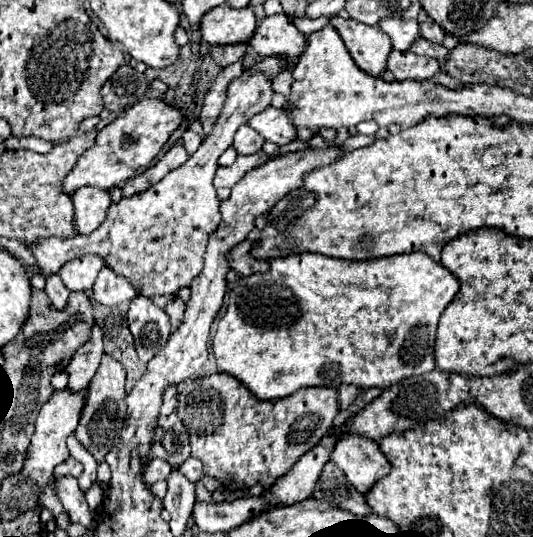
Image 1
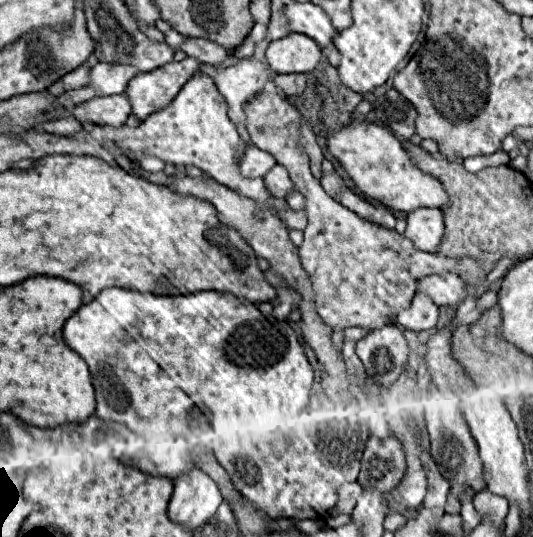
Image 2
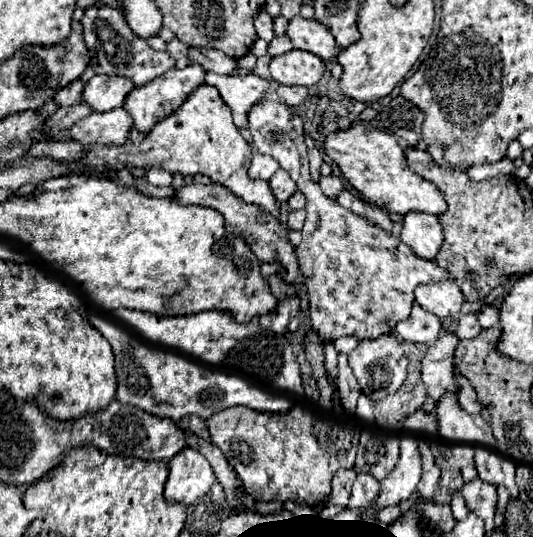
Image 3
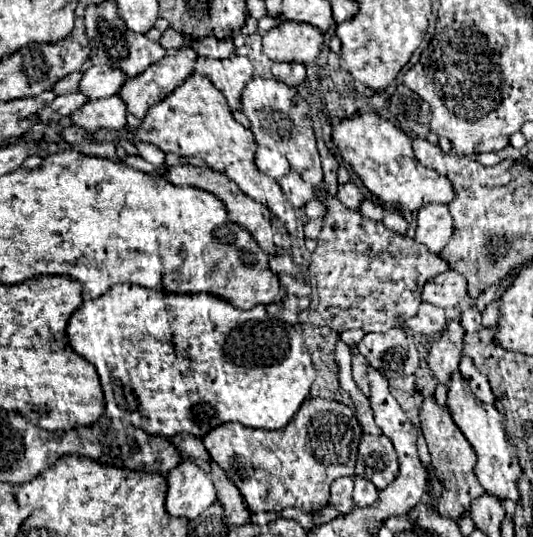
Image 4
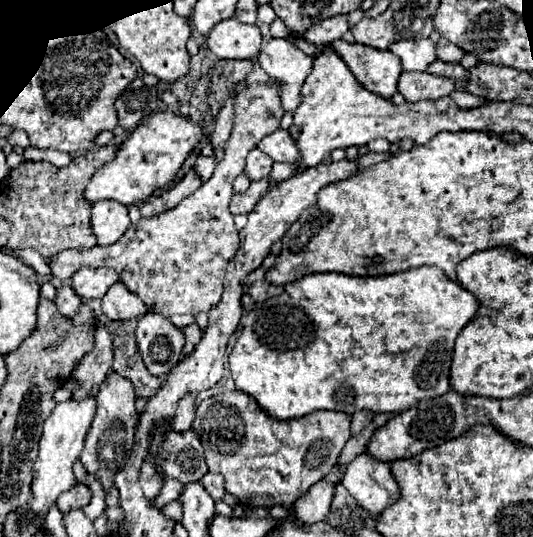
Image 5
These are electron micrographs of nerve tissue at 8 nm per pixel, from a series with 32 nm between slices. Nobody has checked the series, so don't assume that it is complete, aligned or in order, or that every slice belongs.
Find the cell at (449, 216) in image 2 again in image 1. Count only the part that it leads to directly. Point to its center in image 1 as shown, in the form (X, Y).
(20, 196)

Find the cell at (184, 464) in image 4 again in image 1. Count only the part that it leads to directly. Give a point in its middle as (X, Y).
(360, 457)

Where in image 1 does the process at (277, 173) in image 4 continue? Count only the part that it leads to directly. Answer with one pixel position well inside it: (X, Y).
(275, 127)

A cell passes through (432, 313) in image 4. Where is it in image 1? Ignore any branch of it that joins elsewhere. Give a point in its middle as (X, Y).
(108, 289)

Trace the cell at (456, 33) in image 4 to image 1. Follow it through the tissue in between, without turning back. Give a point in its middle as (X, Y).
(51, 62)

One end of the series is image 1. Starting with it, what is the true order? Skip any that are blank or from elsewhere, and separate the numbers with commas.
1, 5, 2, 3, 4

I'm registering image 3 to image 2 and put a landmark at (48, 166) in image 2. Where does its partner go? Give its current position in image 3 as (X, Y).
(48, 192)

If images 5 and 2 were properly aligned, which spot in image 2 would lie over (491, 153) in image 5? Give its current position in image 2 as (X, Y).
(42, 179)

